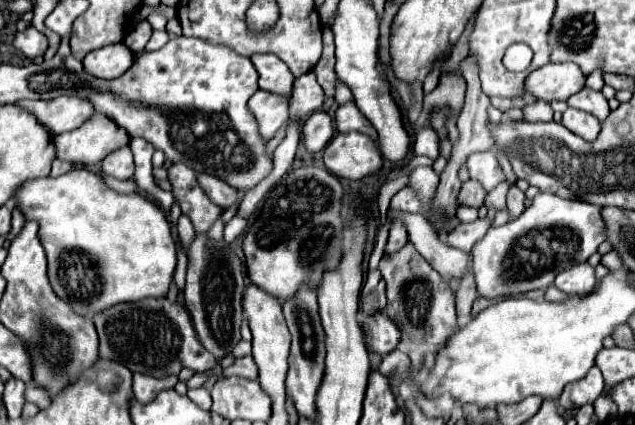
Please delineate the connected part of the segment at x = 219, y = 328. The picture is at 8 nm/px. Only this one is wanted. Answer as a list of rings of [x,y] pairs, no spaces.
[[[197,235],[189,249],[187,265],[187,285],[183,289],[185,307],[191,313],[195,331],[201,345],[213,353],[217,359],[223,359],[233,351],[241,341],[241,297],[243,297],[243,267],[239,257],[231,251],[229,245],[211,243],[205,235]]]

